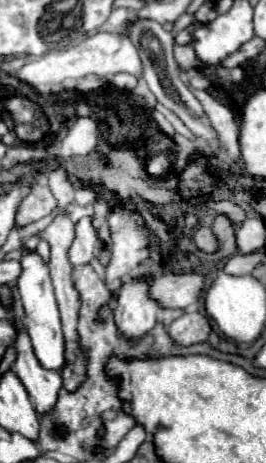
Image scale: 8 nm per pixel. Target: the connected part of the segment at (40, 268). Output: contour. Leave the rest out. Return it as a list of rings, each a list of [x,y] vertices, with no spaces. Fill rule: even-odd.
[[[25,247],[21,249],[21,253],[23,253],[23,257],[19,259],[21,275],[17,279],[17,289],[21,295],[23,309],[25,309],[25,325],[27,325],[31,343],[33,343],[33,351],[45,369],[59,371],[65,361],[65,339],[63,339],[63,331],[61,331],[61,317],[59,317],[55,295],[53,295],[53,285],[51,285],[49,273],[47,273],[47,263],[41,259],[39,253],[27,251]]]

